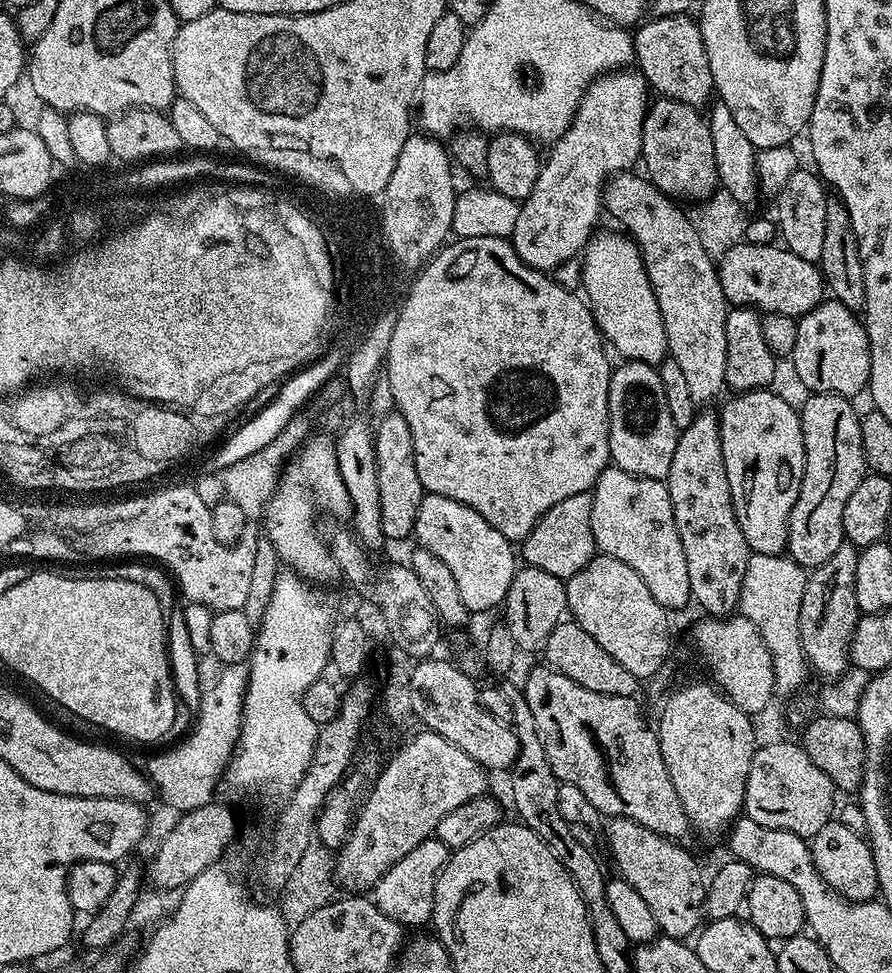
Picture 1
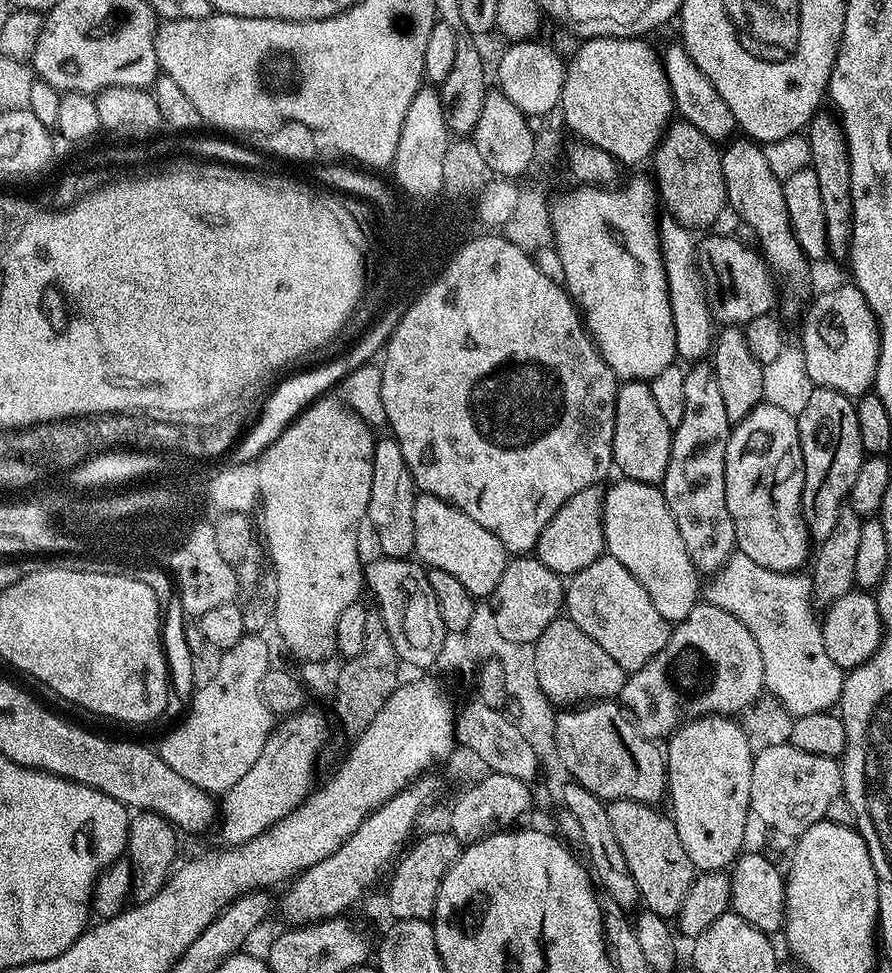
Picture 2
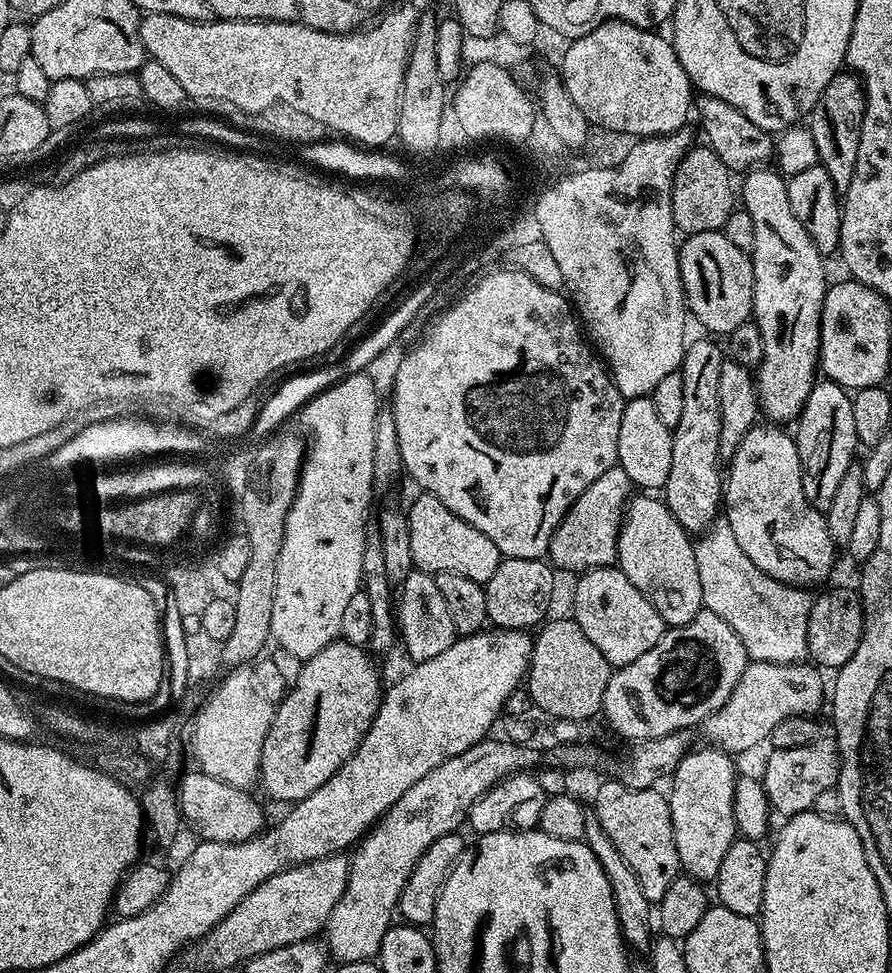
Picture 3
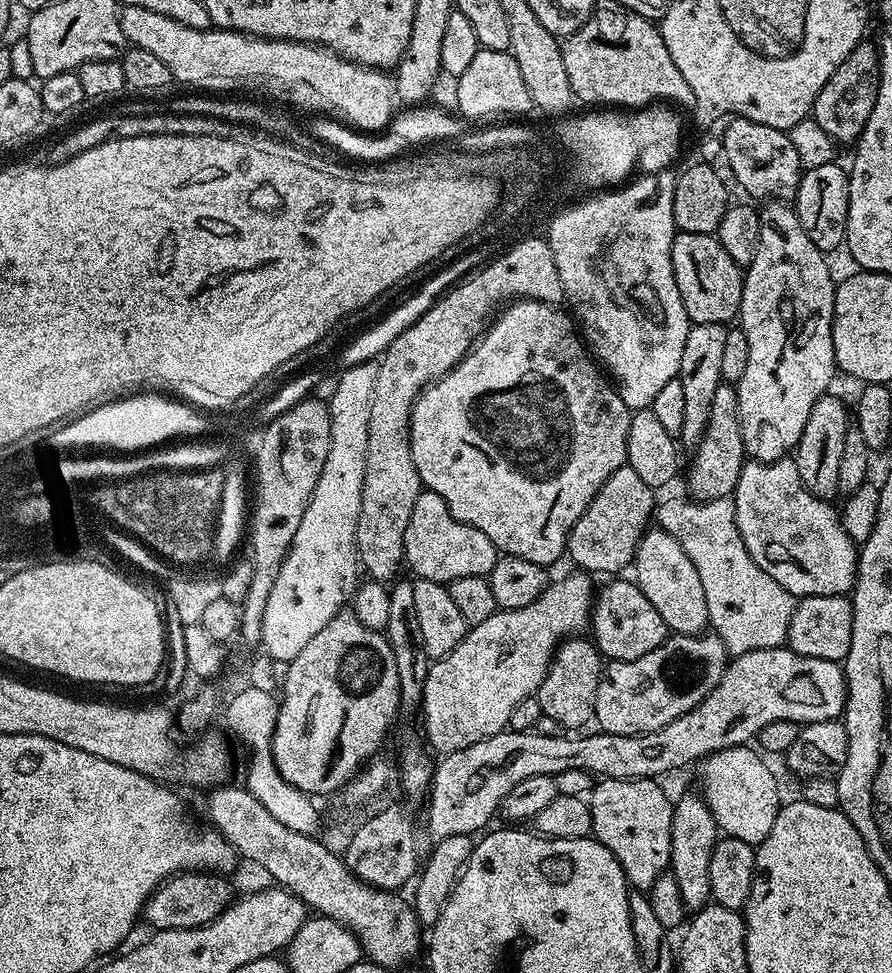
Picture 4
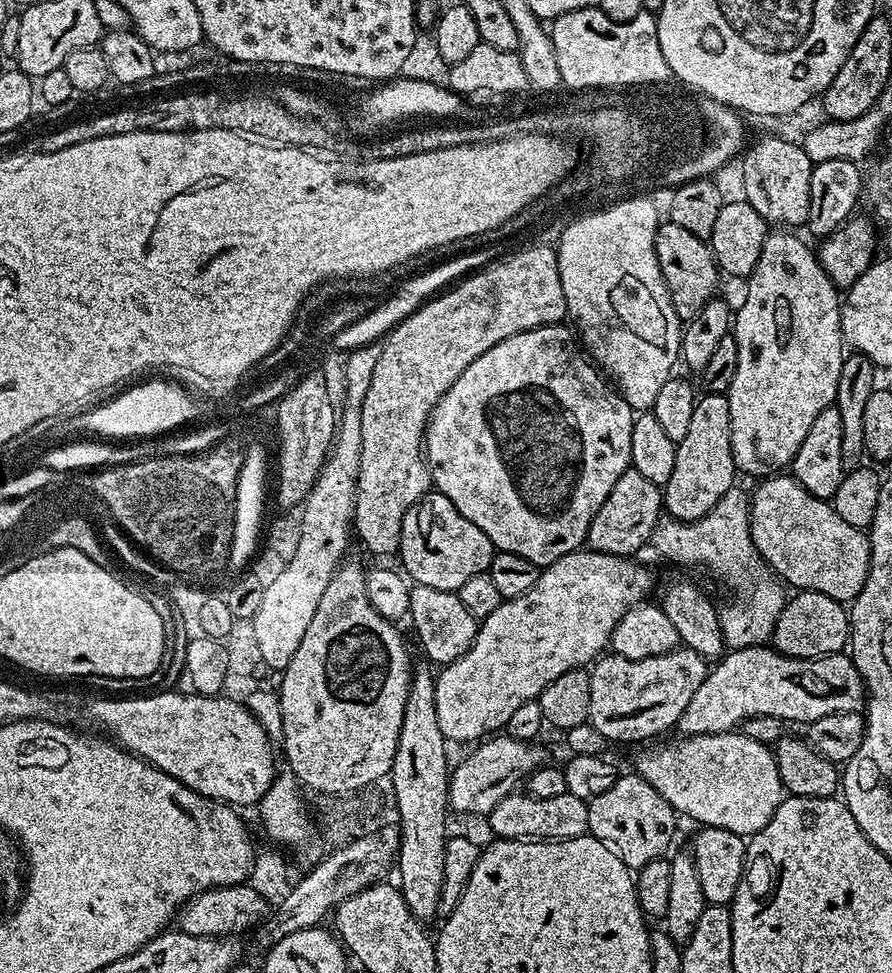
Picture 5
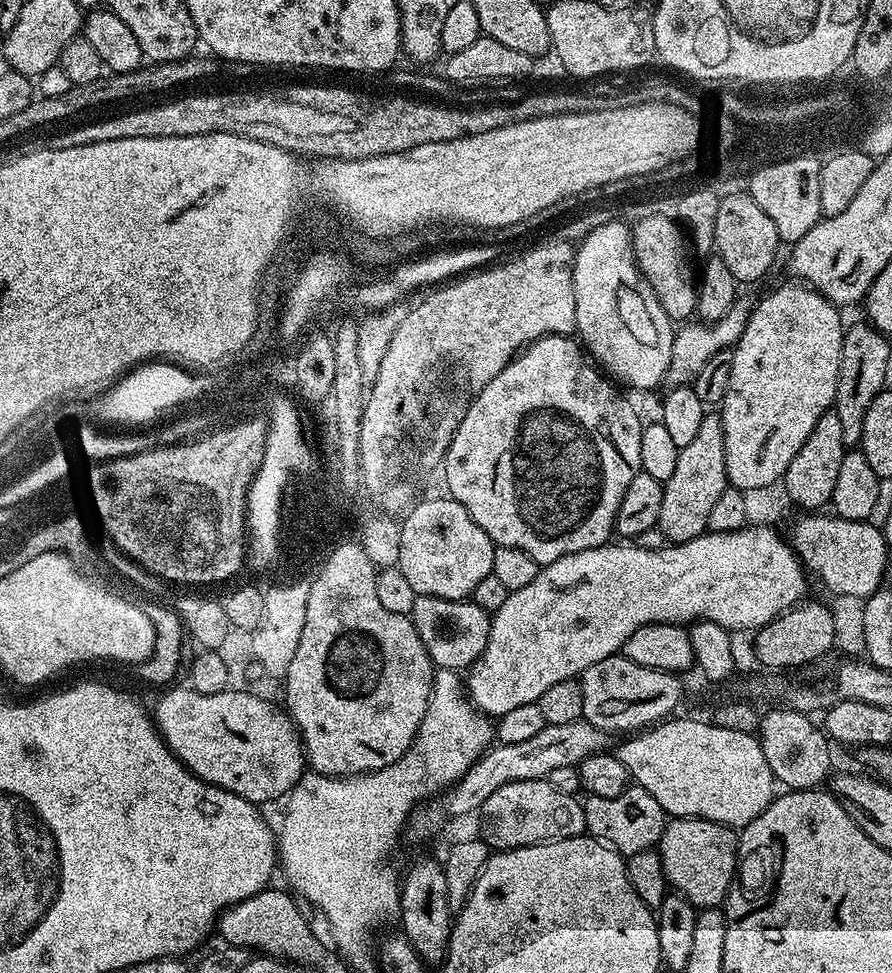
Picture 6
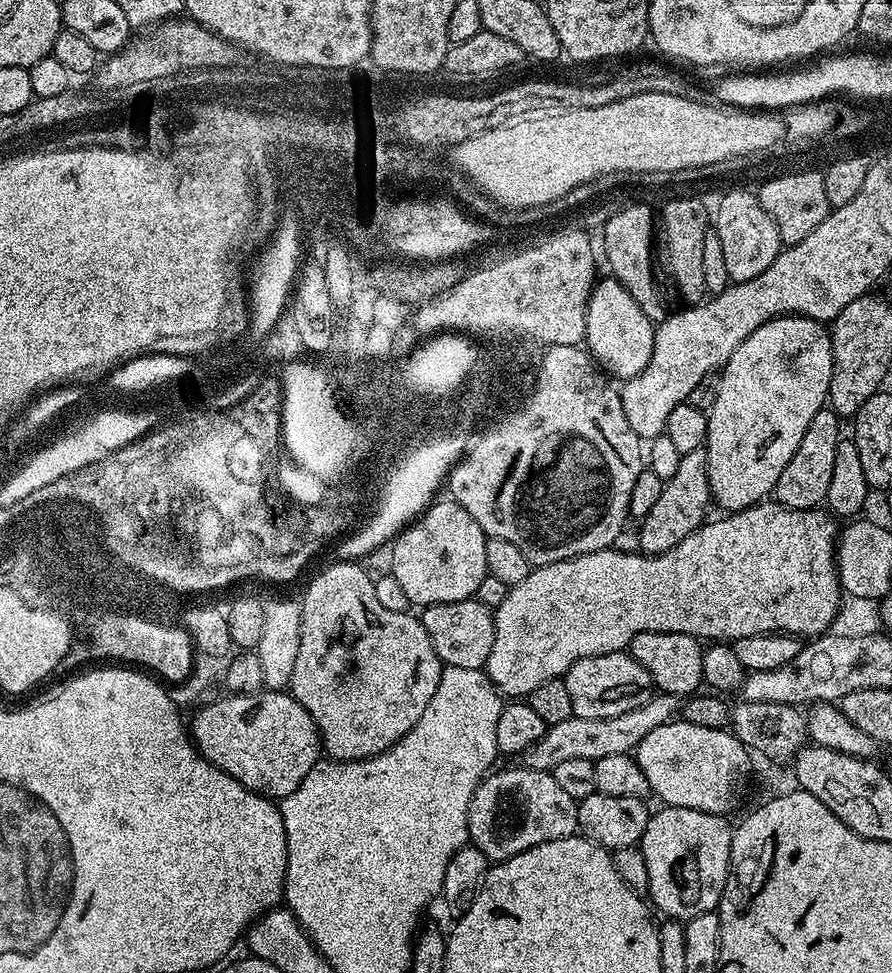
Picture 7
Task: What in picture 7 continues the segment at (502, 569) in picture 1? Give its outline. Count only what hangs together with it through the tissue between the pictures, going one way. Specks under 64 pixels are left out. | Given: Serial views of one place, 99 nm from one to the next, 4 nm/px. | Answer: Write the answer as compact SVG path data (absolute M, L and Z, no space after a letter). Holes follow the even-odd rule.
M451 498L437 499L392 540L393 564L390 575L398 578L406 598L410 598L413 606L471 600L482 578L488 575L487 541L488 537L478 522L466 514L464 507Z

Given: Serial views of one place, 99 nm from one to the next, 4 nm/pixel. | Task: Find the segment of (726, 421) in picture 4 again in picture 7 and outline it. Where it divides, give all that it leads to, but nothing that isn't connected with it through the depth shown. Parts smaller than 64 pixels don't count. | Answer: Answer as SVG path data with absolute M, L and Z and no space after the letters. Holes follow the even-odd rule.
M707 447L690 450L690 454L680 457L678 471L675 472L674 478L665 480L662 494L658 502L654 502L650 514L646 514L639 521L640 552L649 556L660 556L666 550L678 546L682 538L686 538L691 532L697 532L701 524L705 523L709 515L708 504L712 503Z

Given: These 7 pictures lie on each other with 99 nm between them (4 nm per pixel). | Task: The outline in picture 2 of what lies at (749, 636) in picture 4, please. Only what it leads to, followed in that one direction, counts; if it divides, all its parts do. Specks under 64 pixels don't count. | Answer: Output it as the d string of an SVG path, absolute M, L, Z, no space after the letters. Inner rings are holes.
M737 550L709 580L712 581L709 584L707 581L703 599L734 614L750 630L762 653L764 687L784 698L791 716L829 711L839 703L846 672L830 659L826 646L822 646L811 575L766 570L766 566L758 566L758 562Z

